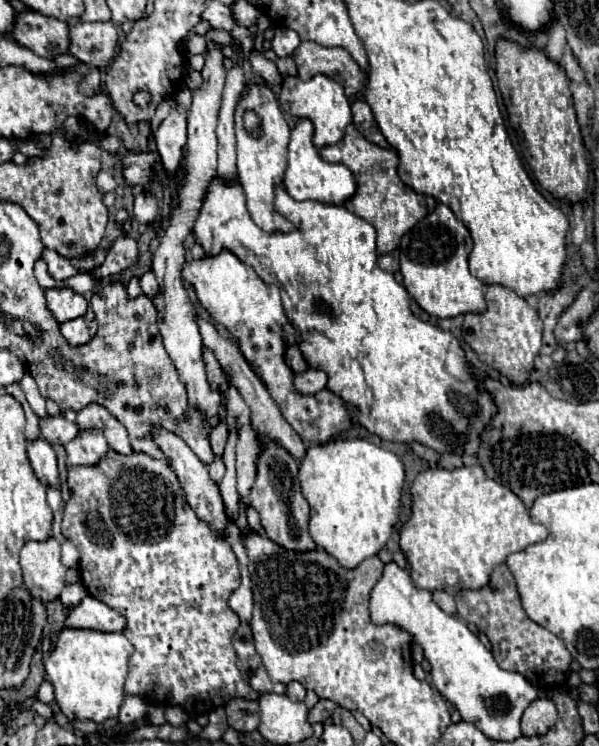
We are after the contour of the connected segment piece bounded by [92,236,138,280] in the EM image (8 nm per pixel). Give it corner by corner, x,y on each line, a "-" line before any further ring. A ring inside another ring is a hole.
120,236
116,238
116,242
112,244
112,248
108,250
108,256
104,260
104,264
94,272
96,278
100,280
108,280
114,274
120,274
122,270
130,268
138,258
138,248
136,248
136,240
132,240
130,236

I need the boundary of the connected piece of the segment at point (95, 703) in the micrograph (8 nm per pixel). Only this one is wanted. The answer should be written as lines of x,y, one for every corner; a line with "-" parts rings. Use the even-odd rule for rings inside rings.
64,628
46,662
46,680
56,688
56,702
70,720
94,720
118,716
126,698
124,680
134,646
124,634
98,632
88,628

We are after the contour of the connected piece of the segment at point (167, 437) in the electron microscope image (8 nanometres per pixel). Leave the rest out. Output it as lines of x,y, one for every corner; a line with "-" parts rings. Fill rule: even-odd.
152,426
150,428
150,434
156,442
156,446
164,452
164,456
168,458
172,470
176,472
178,480
180,480
180,486
186,494
186,500
188,504
194,508
194,512
206,520
218,534
224,534
224,524
226,524
226,512
224,512
224,504
222,504
222,498
220,498
220,492
218,492
218,486
210,480
208,476
208,466
204,462
200,462
200,458
188,448
188,444
174,432
162,428
162,426

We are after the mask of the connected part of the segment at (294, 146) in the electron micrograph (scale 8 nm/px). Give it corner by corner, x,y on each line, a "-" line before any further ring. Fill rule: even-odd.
300,118
290,130
288,142
288,166
284,172
284,188
294,200
318,200
326,204
344,204
356,190
352,172
344,164
330,164
320,158
316,146
312,144
314,126
308,118

